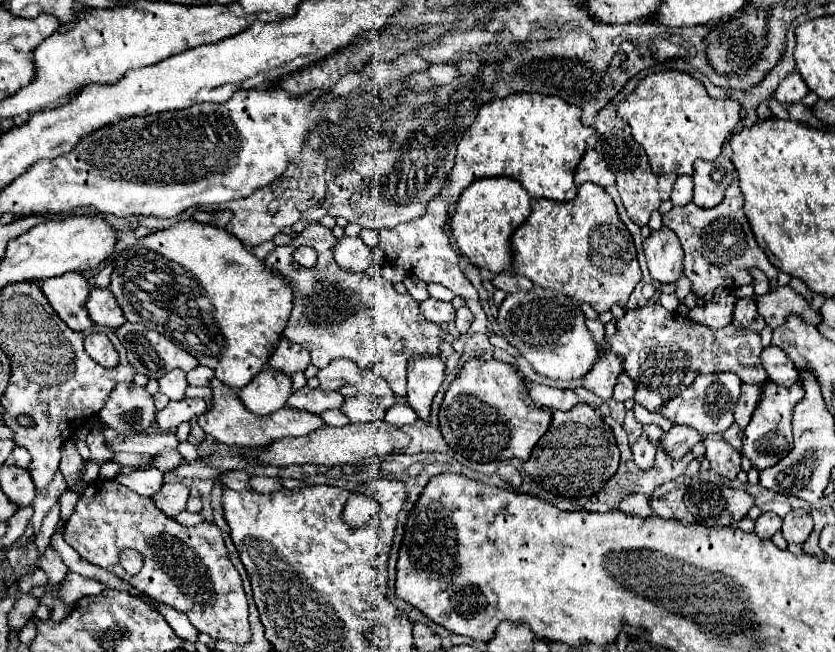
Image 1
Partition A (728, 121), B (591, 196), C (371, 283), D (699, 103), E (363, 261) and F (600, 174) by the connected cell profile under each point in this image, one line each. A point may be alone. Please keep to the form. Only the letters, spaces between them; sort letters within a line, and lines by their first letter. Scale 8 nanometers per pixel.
A D
B
C
E
F

